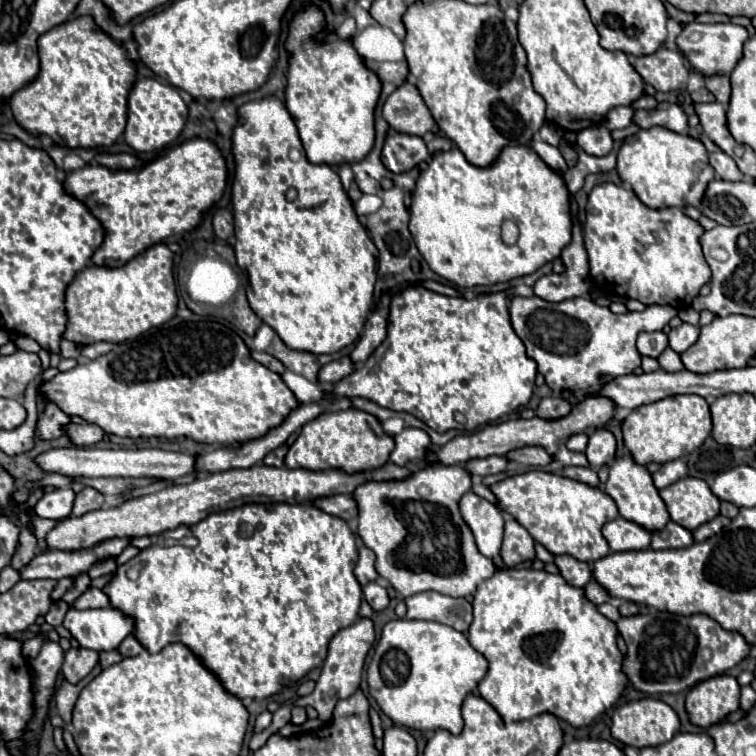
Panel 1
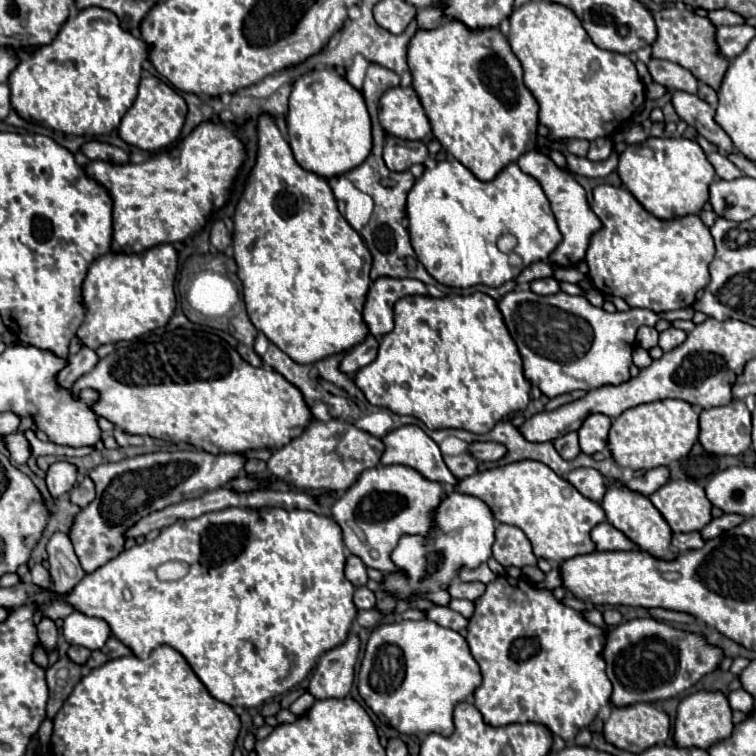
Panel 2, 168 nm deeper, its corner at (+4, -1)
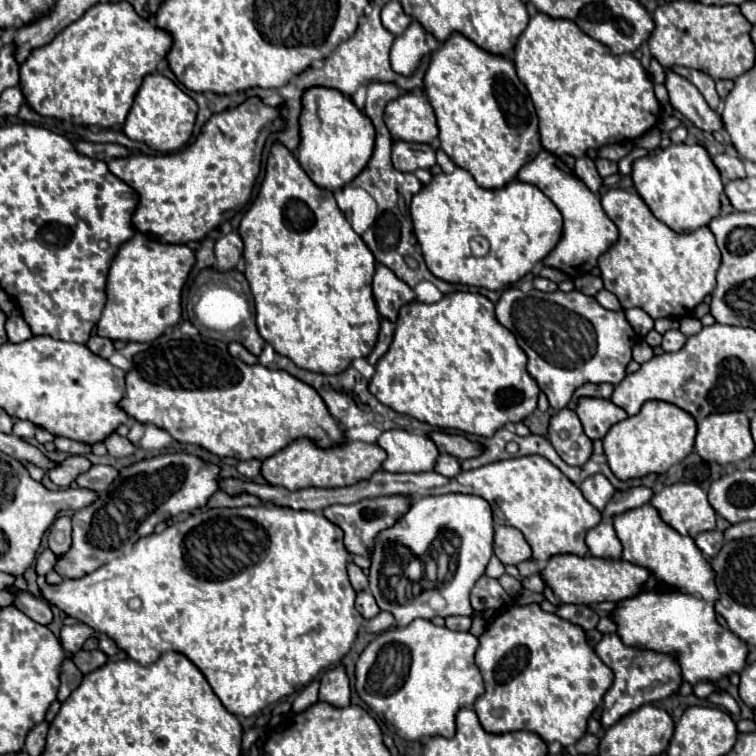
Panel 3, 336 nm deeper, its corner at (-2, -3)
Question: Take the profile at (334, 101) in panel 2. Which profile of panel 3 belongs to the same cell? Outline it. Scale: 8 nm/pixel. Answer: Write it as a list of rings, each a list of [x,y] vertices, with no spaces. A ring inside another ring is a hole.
[[[307,88],[301,98],[303,110],[299,118],[299,164],[307,172],[307,176],[325,190],[337,190],[349,184],[361,168],[369,162],[369,156],[373,154],[373,144],[375,144],[375,128],[369,116],[365,116],[365,110],[359,110],[349,96],[341,96],[335,88]]]

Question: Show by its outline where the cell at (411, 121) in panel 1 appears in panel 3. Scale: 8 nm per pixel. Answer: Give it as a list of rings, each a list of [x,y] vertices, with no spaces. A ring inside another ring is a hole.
[[[407,92],[385,108],[385,124],[393,138],[405,142],[433,142],[439,134],[433,108],[425,94]]]

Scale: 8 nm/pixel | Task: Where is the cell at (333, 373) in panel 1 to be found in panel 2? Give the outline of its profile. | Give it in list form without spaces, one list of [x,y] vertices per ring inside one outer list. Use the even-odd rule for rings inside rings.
[[[367,336],[361,344],[357,344],[341,362],[341,370],[347,374],[355,374],[359,368],[367,366],[369,362],[375,360],[379,348],[379,340],[375,336]]]

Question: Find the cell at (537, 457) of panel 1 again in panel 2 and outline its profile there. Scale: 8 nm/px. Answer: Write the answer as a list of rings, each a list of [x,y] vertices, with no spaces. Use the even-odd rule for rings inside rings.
[[[471,442],[467,448],[469,448],[469,454],[479,462],[499,460],[507,452],[505,446],[499,446],[497,442]]]

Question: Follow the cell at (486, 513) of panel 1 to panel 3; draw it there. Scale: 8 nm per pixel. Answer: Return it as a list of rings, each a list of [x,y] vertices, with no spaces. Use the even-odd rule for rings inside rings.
[[[425,496],[411,504],[409,512],[391,528],[379,534],[379,540],[371,558],[371,574],[368,580],[371,592],[381,610],[395,616],[397,626],[407,626],[415,618],[431,620],[435,614],[447,616],[471,616],[469,592],[477,578],[485,572],[489,558],[493,556],[493,514],[489,504],[481,496]],[[403,544],[409,548],[409,560],[405,560],[405,578],[413,584],[413,596],[405,604],[389,604],[377,588],[381,564],[385,562],[385,548]]]

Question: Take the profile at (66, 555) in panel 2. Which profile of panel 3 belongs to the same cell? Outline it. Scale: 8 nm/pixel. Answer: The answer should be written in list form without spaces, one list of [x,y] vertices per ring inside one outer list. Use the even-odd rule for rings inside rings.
[[[61,516],[55,520],[55,524],[49,528],[49,548],[55,552],[57,558],[65,556],[71,548],[71,520]]]

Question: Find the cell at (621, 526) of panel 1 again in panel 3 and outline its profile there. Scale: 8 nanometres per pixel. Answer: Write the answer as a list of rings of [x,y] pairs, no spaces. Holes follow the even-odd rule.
[[[603,520],[595,528],[591,528],[587,532],[585,542],[589,546],[591,556],[597,556],[597,558],[613,558],[615,560],[615,558],[621,558],[621,554],[623,554],[621,540],[617,538],[611,520]]]

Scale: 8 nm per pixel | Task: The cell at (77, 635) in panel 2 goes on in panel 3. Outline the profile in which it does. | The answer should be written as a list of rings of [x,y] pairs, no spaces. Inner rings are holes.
[[[79,622],[79,624],[73,624],[73,626],[63,626],[61,644],[69,654],[77,654],[81,650],[83,642],[87,638],[93,638],[93,636],[99,636],[99,634],[93,628],[89,628],[87,624]]]

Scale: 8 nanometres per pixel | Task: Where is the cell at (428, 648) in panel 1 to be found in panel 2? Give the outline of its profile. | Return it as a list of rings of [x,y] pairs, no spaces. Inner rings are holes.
[[[401,620],[393,624],[381,624],[371,632],[361,660],[357,688],[365,704],[379,716],[379,720],[393,726],[397,732],[401,734],[437,732],[441,736],[451,736],[455,730],[453,728],[455,704],[473,696],[479,684],[481,670],[469,652],[467,640],[459,632],[443,628],[431,620]]]

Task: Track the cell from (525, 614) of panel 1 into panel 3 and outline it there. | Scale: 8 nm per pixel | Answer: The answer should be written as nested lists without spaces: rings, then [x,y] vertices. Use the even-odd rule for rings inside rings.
[[[513,604],[499,612],[479,638],[475,662],[485,680],[485,694],[475,700],[473,708],[487,732],[505,734],[529,730],[539,734],[545,742],[559,742],[565,748],[571,748],[587,732],[587,720],[601,704],[609,684],[613,684],[613,672],[593,652],[585,630],[557,614],[545,612],[539,604]]]

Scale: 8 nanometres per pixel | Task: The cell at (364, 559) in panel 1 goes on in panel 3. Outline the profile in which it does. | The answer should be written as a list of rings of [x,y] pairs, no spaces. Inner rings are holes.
[[[349,562],[347,572],[349,572],[349,582],[351,582],[351,586],[353,586],[357,592],[361,592],[361,590],[367,590],[367,588],[369,588],[367,576],[363,574],[363,570],[361,570],[355,562]]]

